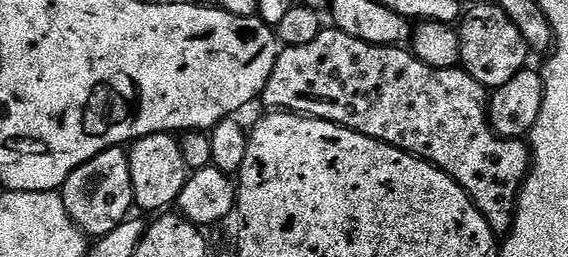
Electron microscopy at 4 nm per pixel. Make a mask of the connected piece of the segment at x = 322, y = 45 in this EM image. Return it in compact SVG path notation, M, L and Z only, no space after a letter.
M337 28L319 29L318 34L312 40L312 44L300 44L299 46L288 46L278 51L278 59L272 68L272 76L268 76L268 84L262 89L260 102L270 106L274 112L289 112L292 114L305 114L307 118L322 118L326 122L335 122L338 126L346 126L350 130L360 132L369 138L380 140L389 146L400 148L404 152L414 154L417 158L423 158L425 162L430 162L436 169L443 170L480 208L480 212L488 220L488 224L494 229L495 235L505 236L509 234L510 227L514 224L514 207L518 200L518 192L522 189L523 182L526 181L526 173L530 170L530 159L532 157L529 145L525 141L513 138L502 138L490 127L490 107L488 105L488 91L485 86L481 86L468 72L461 68L432 68L424 64L409 49L401 45L396 46L377 46L371 42L360 40L356 36L348 36L348 32Z

